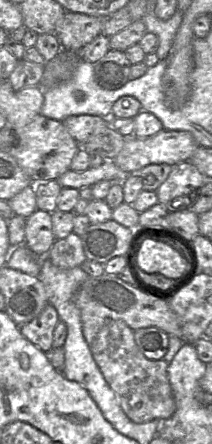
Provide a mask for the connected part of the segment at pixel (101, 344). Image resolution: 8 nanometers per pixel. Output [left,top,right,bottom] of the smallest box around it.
[89,321,176,423]

